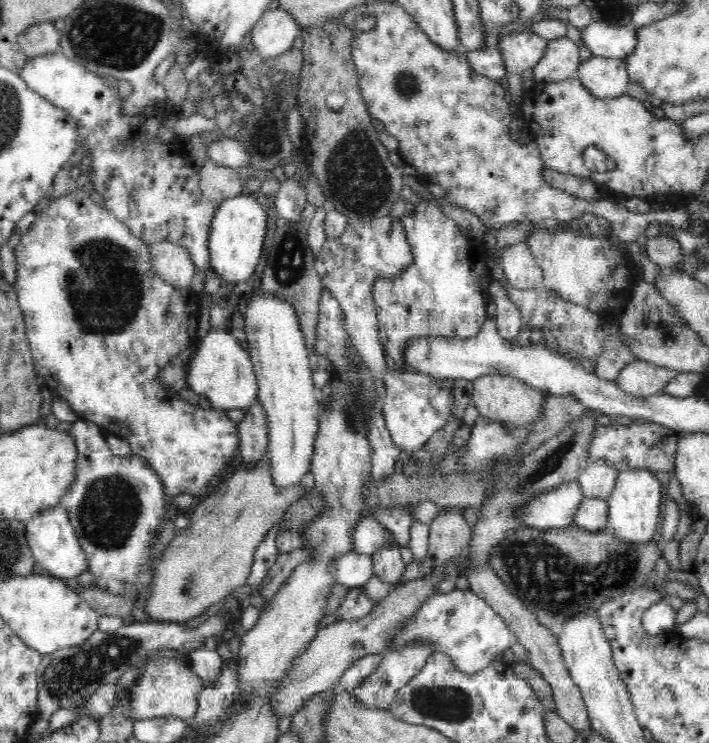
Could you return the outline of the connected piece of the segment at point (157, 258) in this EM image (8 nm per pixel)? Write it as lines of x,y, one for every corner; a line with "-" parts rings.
160,241
149,245
149,249
150,262
156,273
174,287
190,287
197,268
185,248
173,242

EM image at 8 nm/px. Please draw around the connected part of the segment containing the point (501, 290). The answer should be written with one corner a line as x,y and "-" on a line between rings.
496,277
489,286
490,298
494,299
497,308
494,322
497,325
498,334
512,341
520,334
523,323
518,307
512,302
503,285
502,279

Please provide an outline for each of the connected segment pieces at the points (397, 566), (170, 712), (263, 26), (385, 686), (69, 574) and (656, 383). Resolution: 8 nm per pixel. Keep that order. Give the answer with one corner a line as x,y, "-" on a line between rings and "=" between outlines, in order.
398,544
380,548
374,555
372,555
374,574
390,586
400,584
401,576
404,574
406,565
402,561
400,554
400,546
=
158,658
150,661
134,685
127,690
132,707
130,719
136,722
145,718
178,717
189,726
191,718
197,713
198,697
205,686
202,679
191,671
187,658
=
277,7
266,9
260,20
253,26
250,38
264,61
282,55
293,48
294,41
302,28
288,11
=
410,641
402,645
398,652
388,652
386,656
383,656
382,663
378,666
378,669
374,673
366,675
364,680
348,693
364,706
388,710
397,690
406,686
411,681
411,678
418,674
432,654
435,654
435,650
432,649
432,645
428,641
425,643
424,641
=
56,505
46,508
25,524
26,539
37,568
44,568
58,578
77,578
88,569
88,560
79,546
75,529
69,520
67,512
=
635,359
620,370
615,383
629,395
645,399
662,393
678,373
678,370

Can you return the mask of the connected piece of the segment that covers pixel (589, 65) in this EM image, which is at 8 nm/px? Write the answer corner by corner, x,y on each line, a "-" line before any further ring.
592,55
581,62
577,70
577,80
596,99
617,98
627,94
630,78
624,59

